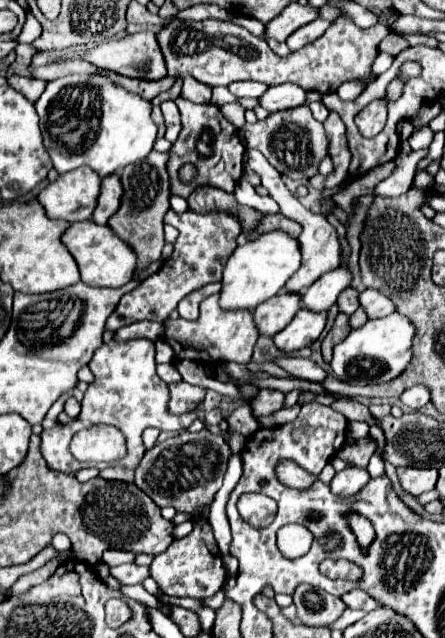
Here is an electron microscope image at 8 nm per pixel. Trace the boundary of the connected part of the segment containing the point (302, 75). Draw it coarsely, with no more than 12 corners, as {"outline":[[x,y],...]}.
{"outline":[[337,20],[291,58],[221,22],[159,34],[169,76],[335,92],[371,78],[389,26]]}

